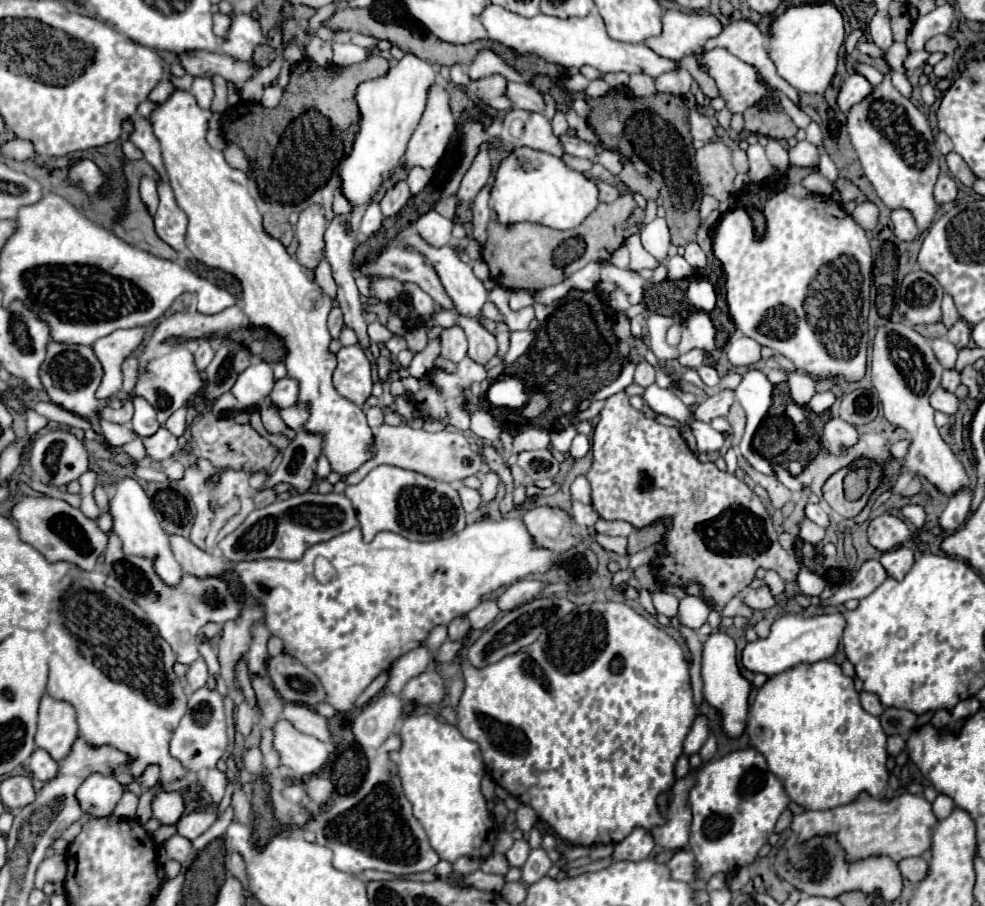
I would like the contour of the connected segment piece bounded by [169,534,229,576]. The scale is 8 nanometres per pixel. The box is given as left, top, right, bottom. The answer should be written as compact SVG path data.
M171 534L169 542L171 542L171 552L175 560L181 564L183 572L195 576L221 576L221 572L229 568L227 560L207 554L205 550L197 548L189 538L181 534Z

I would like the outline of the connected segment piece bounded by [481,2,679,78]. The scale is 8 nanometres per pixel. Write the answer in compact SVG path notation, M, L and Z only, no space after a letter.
M487 2L487 6L481 12L481 22L491 40L505 44L519 54L537 54L543 60L555 62L561 66L581 68L583 64L589 64L589 66L597 68L599 72L627 72L627 74L643 72L643 74L649 74L651 78L659 78L665 72L679 70L677 60L663 58L645 44L629 44L629 42L613 40L607 34L605 22L601 20L601 14L597 10L589 12L589 16L585 16L585 18L561 20L561 18L547 16L547 14L523 18L519 14L505 10L503 6Z

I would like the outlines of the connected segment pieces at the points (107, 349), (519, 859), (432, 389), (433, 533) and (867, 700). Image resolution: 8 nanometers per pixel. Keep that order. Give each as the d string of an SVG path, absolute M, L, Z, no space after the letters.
M129 328L129 330L117 330L105 338L99 338L93 344L93 350L97 358L103 364L105 376L97 390L97 398L109 398L121 390L123 374L121 374L121 362L135 352L135 348L141 344L145 328Z
M515 840L515 844L503 856L509 862L509 866L521 868L529 856L529 844L525 840Z
M465 356L465 360L461 360L457 364L457 370L455 372L445 372L445 370L439 370L435 368L433 372L429 372L427 376L423 378L413 378L413 376L407 376L407 378L395 378L391 381L391 392L393 397L407 396L411 394L411 402L413 404L421 404L421 408L415 408L421 418L429 420L441 420L457 430L469 430L469 410L467 410L467 398L465 398L465 390L471 388L473 382L481 382L485 380L485 370L481 364L477 364L475 360L471 360L469 356Z
M377 466L359 484L347 486L345 496L353 502L365 540L389 530L407 540L431 542L449 538L465 528L465 510L459 492L453 484L433 480L419 472L409 472L397 466Z
M861 692L859 696L861 696L863 708L865 708L869 714L873 714L873 716L881 716L881 714L883 714L885 706L881 704L879 696L875 696L875 694L871 694L871 692Z

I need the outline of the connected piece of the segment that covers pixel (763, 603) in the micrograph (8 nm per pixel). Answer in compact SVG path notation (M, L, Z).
M761 584L759 588L745 588L743 590L743 600L747 606L751 608L761 608L761 610L767 610L767 608L773 608L777 604L775 596L771 594L769 586L767 584Z

